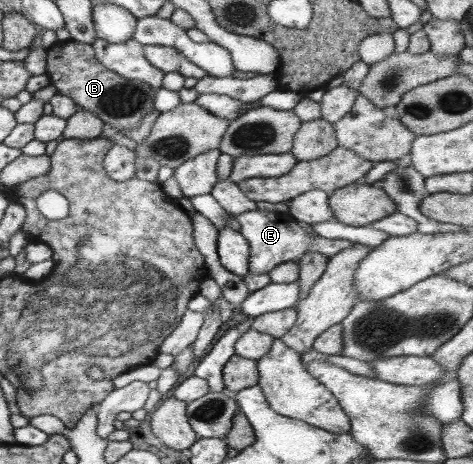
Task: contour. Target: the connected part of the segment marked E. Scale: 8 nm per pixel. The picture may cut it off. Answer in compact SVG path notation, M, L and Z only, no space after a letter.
M263 209L246 211L234 216L239 222L240 232L250 245L248 271L262 274L269 273L276 265L286 261L299 261L307 252L319 252L327 258L353 247L348 239L327 239L321 236L310 236L308 231L297 223L288 212L275 213Z

